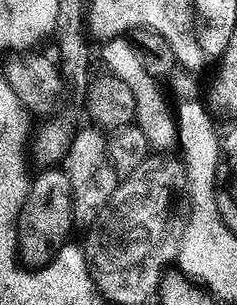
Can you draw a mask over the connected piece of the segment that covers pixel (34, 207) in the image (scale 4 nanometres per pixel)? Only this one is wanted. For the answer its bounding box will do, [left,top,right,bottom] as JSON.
[18,167,75,271]

